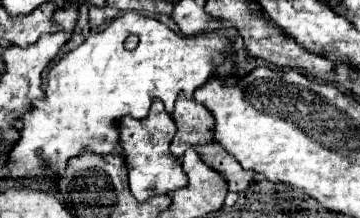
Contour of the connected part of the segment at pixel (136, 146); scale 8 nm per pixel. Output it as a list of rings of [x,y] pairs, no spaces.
[[[155,99],[145,119],[125,117],[121,119],[121,147],[129,171],[129,185],[131,193],[137,201],[147,201],[155,195],[165,195],[177,191],[187,185],[187,175],[181,169],[181,161],[171,155],[169,143],[175,137],[175,121],[167,115],[161,100]]]

